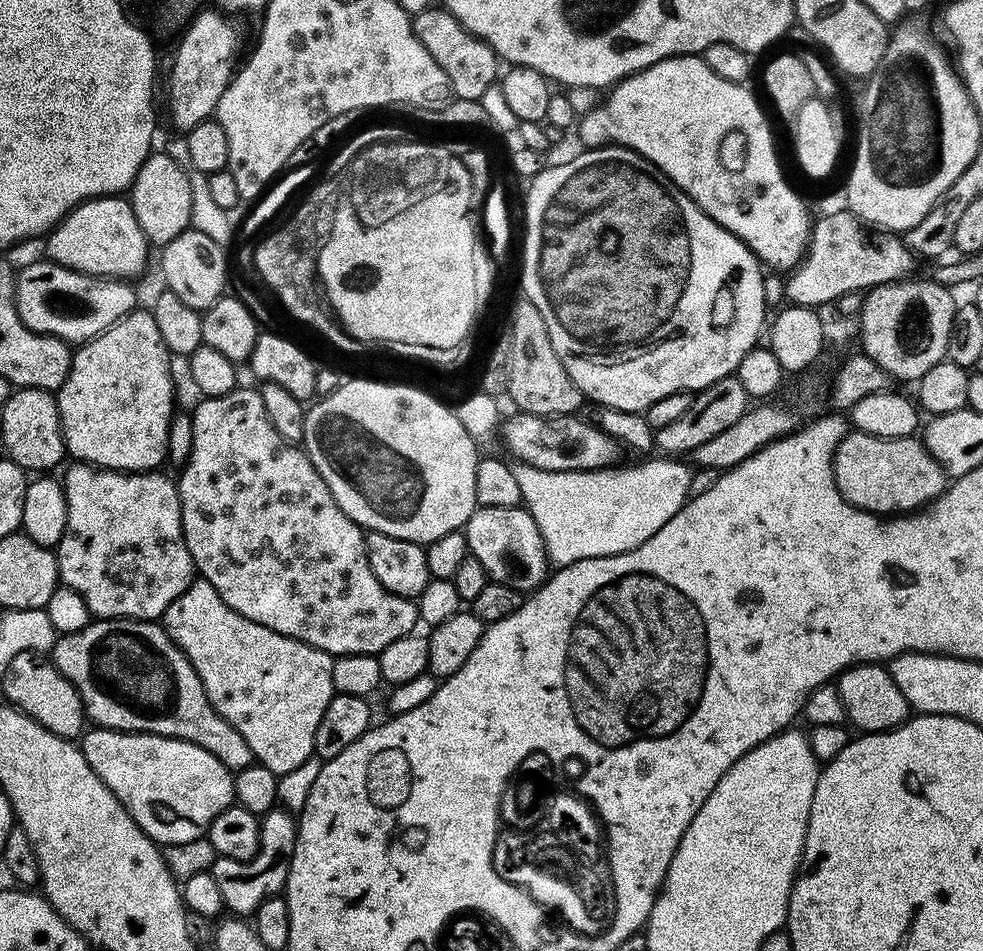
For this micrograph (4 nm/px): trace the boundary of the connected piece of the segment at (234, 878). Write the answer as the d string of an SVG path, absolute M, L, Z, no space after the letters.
M277 806L266 813L260 822L260 845L248 860L235 860L221 856L213 859L210 871L214 882L218 882L220 903L229 913L240 918L251 917L260 906L272 897L279 897L288 887L290 862L294 858L296 826L298 820L293 813Z

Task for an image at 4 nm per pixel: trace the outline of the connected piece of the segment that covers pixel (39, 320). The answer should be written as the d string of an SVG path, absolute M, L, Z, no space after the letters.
M41 258L19 269L16 309L31 332L56 336L72 346L79 346L106 331L111 324L137 307L136 292L128 284L131 283L124 278L87 276L84 272L75 272Z

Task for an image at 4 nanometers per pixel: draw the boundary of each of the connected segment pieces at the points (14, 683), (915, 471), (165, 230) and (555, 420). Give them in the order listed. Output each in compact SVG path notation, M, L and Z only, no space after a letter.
M35 651L15 655L7 674L2 679L2 685L5 696L3 699L19 712L26 713L46 730L73 742L83 737L86 731L86 717L82 698L73 684L58 671L51 659Z
M849 431L848 435L842 438L842 442L838 442L836 452L832 455L832 469L834 482L842 498L846 498L846 502L856 508L875 512L881 518L887 518L893 514L907 514L916 511L917 508L923 508L931 500L938 499L946 487L944 467L932 457L923 439L915 435L902 438L878 438L874 434Z
M153 151L138 170L132 183L130 203L134 210L134 218L138 218L138 226L142 226L142 234L147 238L149 245L169 244L174 242L174 238L178 238L178 234L189 231L192 222L190 178L185 165L181 164L164 152Z
M517 411L503 421L504 444L516 455L521 464L529 464L547 472L595 472L597 468L610 468L617 463L616 455L622 452L621 445L600 428L595 428L579 415L532 416L529 412Z

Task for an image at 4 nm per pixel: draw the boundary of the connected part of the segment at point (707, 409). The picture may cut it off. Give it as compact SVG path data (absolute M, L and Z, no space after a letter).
M735 375L722 378L711 384L709 388L703 388L702 391L695 393L690 402L690 410L686 410L682 418L655 429L655 447L661 448L664 451L661 453L668 458L687 457L704 442L710 442L710 438L722 434L722 430L734 426L734 422L738 422L738 418L742 418L742 414L747 412L749 407L750 397L746 394L746 390L742 390L742 382L738 382Z

